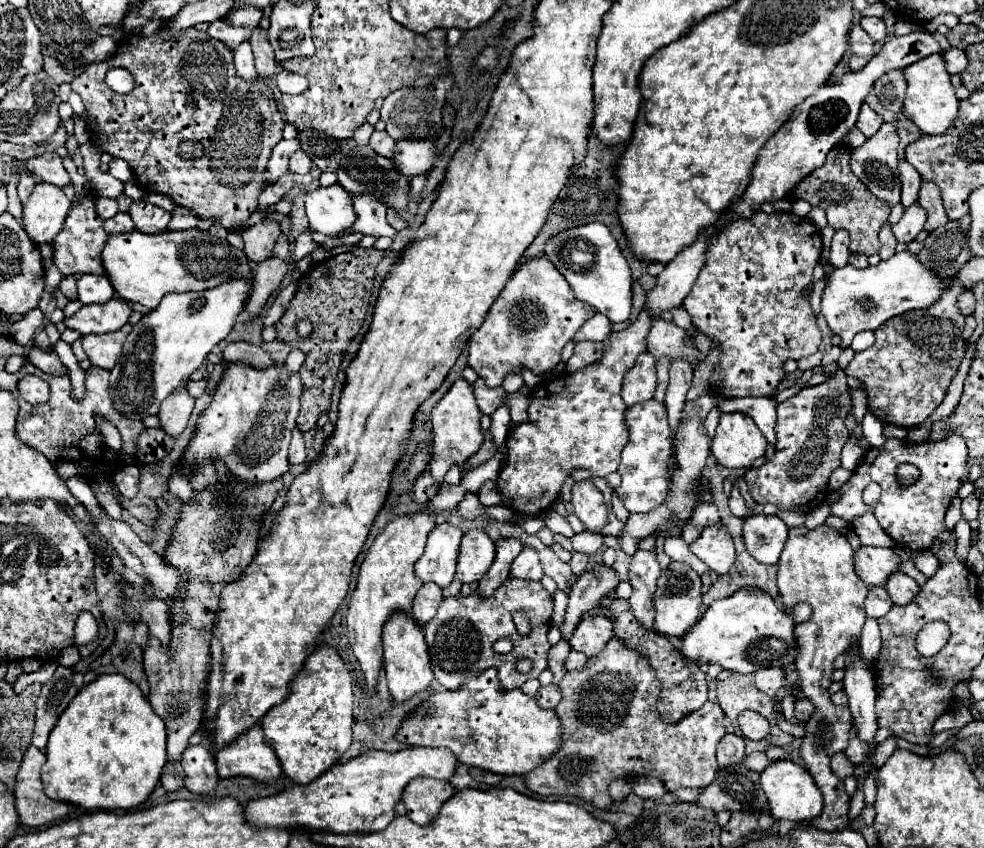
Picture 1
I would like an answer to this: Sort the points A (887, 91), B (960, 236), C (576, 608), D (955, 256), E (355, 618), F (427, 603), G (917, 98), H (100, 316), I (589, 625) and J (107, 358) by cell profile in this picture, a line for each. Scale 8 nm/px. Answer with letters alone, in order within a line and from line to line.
A
B D
C
E
F
G
H
I
J

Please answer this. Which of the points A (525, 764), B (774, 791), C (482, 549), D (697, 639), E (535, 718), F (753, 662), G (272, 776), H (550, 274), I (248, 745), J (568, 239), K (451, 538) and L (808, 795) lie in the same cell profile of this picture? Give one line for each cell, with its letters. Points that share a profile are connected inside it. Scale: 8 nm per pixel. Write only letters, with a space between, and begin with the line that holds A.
A E
B L
C
D F
G I
H
J
K

